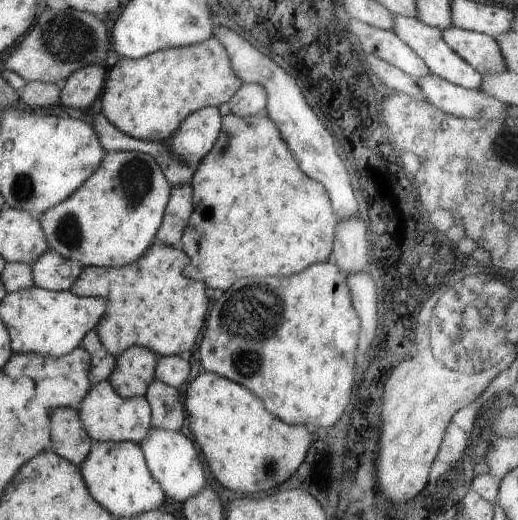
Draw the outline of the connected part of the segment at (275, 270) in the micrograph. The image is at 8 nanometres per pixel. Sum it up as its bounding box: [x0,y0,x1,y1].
[180,112,338,290]

